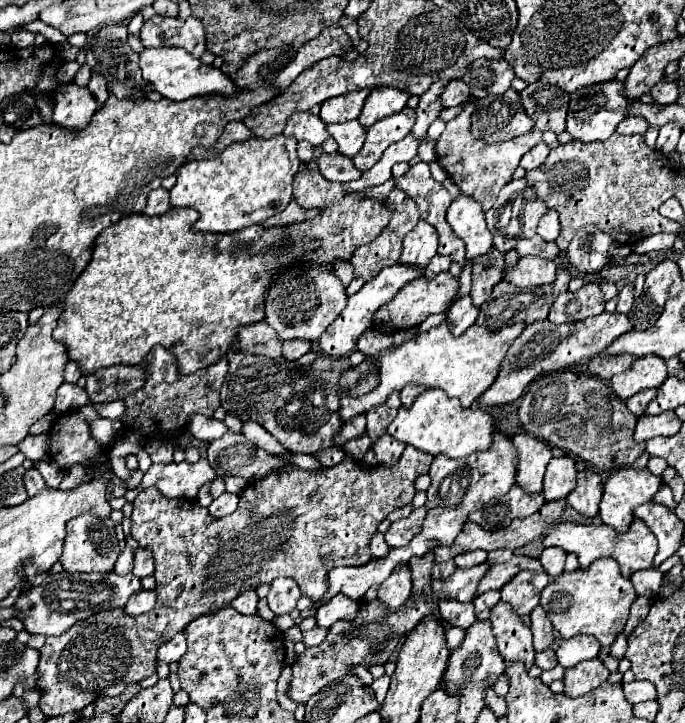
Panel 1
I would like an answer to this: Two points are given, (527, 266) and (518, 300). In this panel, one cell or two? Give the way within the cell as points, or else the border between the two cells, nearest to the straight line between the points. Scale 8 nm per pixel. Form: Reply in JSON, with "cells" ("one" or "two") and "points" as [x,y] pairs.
{"cells":"two","points":[[503,280],[509,281],[512,285],[516,285],[516,287],[523,290],[535,286],[544,286],[554,281],[558,265]]}

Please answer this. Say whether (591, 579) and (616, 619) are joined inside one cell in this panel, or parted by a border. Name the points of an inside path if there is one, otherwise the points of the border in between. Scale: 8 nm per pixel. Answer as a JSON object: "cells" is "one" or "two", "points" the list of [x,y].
{"cells":"one","points":[[594,590]]}

